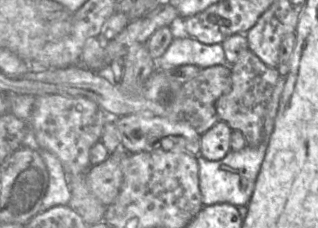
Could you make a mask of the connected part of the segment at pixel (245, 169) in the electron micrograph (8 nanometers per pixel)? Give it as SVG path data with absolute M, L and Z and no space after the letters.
M280 76L267 105L267 111L264 117L264 136L258 146L246 146L239 151L230 150L224 158L217 161L207 160L201 155L197 156L199 166L199 188L203 205L208 206L217 203L229 203L235 207L247 206L253 194L256 179L274 130L275 118L285 83L286 77Z

